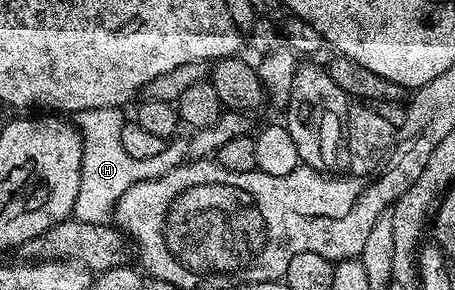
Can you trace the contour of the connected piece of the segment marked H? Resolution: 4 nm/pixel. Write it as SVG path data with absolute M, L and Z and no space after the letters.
M116 107L108 109L88 109L77 112L72 122L82 136L82 180L76 197L73 218L80 222L103 223L114 214L114 206L124 197L132 185L145 179L155 179L165 171L171 171L183 162L178 151L165 155L163 150L154 153L151 159L137 159L126 152L126 143L122 140L122 114Z

